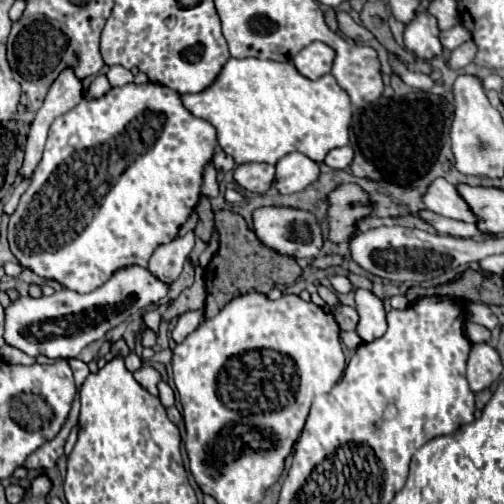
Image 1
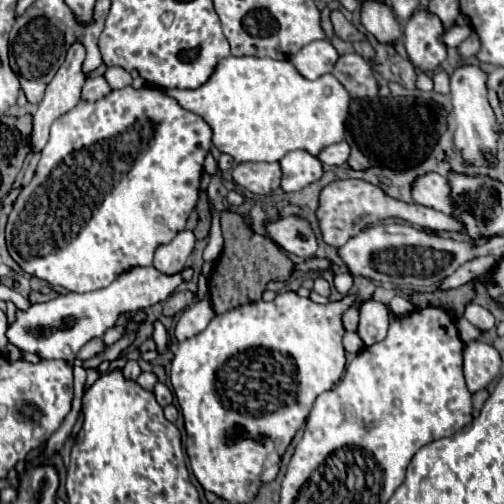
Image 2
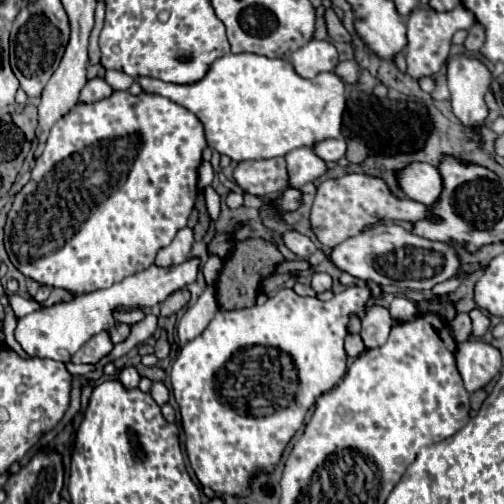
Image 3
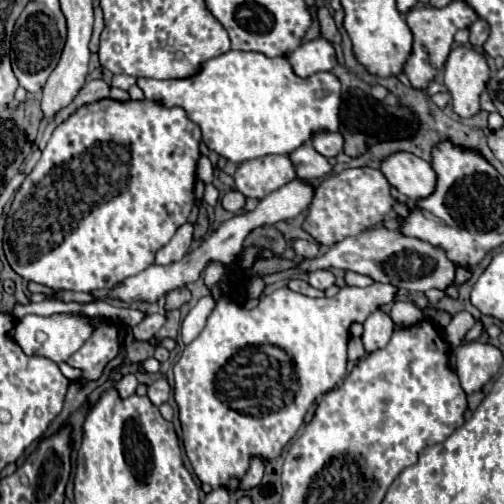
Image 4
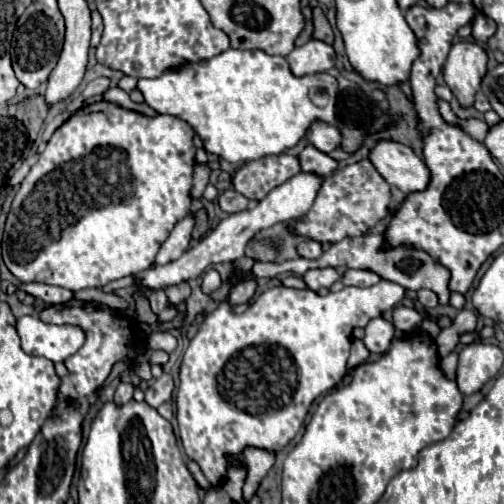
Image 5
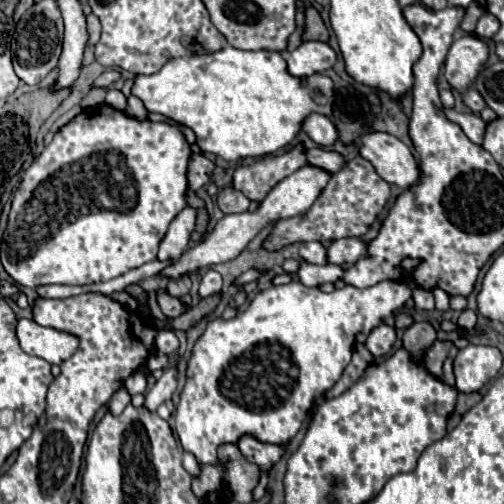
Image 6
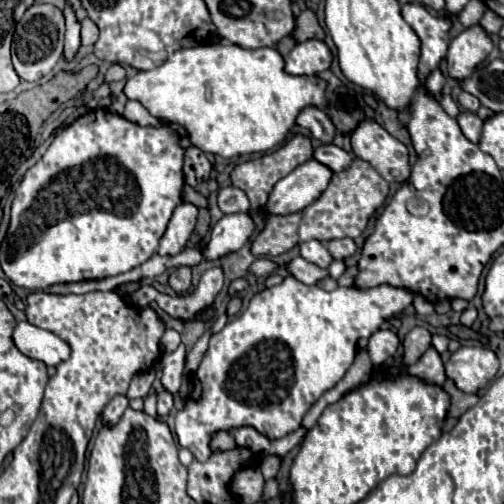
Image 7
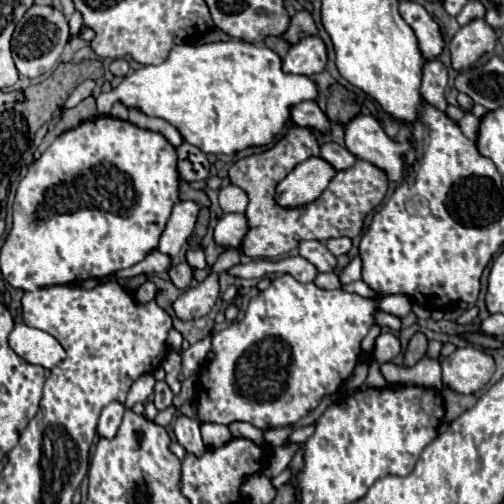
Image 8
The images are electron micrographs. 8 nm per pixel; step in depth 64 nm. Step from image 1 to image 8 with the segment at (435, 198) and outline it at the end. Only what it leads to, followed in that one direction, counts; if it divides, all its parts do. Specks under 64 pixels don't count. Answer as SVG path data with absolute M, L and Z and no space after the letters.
M364 114L354 116L348 124L344 124L344 142L356 158L372 162L374 166L382 168L390 180L400 182L400 156L406 152L406 146L388 138L386 132L380 128L378 120Z

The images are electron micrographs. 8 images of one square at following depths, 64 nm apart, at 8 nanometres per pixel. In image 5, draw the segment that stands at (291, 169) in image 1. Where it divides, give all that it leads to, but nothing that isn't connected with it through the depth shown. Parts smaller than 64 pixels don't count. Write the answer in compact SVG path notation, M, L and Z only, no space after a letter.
M306 146L298 154L298 158L300 158L300 166L304 172L314 172L322 178L326 178L338 170L338 162L330 154L324 154L314 146Z

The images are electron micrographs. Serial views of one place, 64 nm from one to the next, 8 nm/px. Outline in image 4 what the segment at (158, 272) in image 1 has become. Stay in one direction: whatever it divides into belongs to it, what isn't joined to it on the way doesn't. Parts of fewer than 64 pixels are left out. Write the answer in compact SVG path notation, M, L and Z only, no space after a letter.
M186 222L176 230L172 240L158 250L156 264L170 264L180 260L190 250L190 244L192 244L192 224Z

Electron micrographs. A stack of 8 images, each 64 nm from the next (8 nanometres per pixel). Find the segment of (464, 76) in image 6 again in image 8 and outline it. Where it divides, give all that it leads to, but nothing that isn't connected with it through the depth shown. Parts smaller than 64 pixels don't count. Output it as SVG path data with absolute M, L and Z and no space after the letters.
M476 18L462 26L450 42L452 66L456 70L472 66L482 54L488 54L496 46L496 30L482 18Z

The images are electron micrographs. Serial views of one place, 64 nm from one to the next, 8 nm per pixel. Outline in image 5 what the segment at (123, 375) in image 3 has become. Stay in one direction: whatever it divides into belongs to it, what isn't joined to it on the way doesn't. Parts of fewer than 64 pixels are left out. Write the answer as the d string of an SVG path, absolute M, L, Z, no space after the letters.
M120 384L120 386L116 388L116 394L114 394L114 404L116 404L116 406L124 406L126 402L132 400L132 394L134 394L132 384Z

